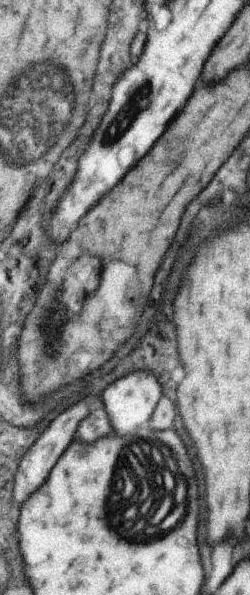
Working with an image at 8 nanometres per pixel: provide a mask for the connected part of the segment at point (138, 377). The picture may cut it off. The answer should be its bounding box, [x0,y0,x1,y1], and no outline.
[101,369,162,436]

